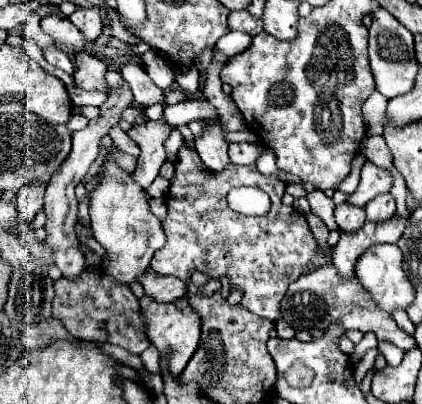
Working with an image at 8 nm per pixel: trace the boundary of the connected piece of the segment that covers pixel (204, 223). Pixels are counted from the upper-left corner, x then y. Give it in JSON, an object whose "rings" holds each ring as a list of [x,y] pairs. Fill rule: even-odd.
{"rings":[[[183,143],[175,161],[175,175],[171,179],[167,201],[167,217],[163,231],[167,243],[151,259],[149,269],[159,275],[173,275],[183,281],[191,277],[191,271],[201,271],[211,279],[227,275],[231,285],[243,289],[241,305],[251,313],[277,321],[281,317],[281,299],[287,287],[301,275],[307,263],[327,265],[329,257],[317,255],[317,243],[309,231],[305,215],[293,207],[285,207],[281,197],[285,183],[275,175],[259,173],[257,165],[229,163],[221,171],[209,171],[193,147]],[[233,187],[259,187],[271,197],[271,209],[263,217],[247,217],[235,213],[227,205],[227,193]]]}

